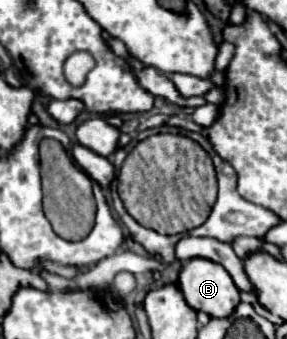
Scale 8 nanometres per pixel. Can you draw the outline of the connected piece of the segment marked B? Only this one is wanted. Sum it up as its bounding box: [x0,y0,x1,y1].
[177,258,239,318]

